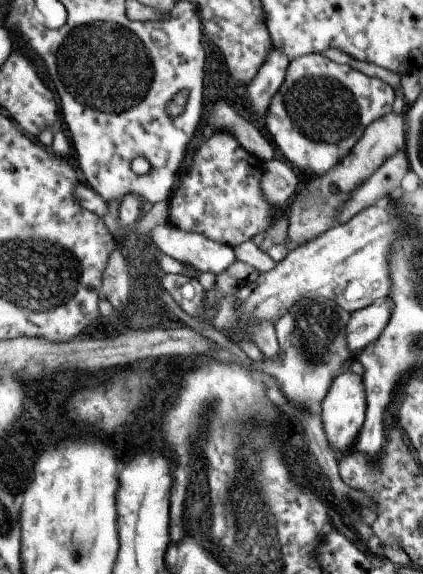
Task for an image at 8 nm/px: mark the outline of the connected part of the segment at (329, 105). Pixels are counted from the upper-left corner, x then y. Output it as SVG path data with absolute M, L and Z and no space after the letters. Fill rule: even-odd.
M307 54L290 62L285 83L275 96L267 118L262 122L263 130L269 131L273 144L279 147L292 165L304 172L313 170L316 176L321 176L345 154L350 154L351 146L358 143L369 124L391 111L394 98L394 90L379 78L369 78L350 66L333 63L321 54Z

